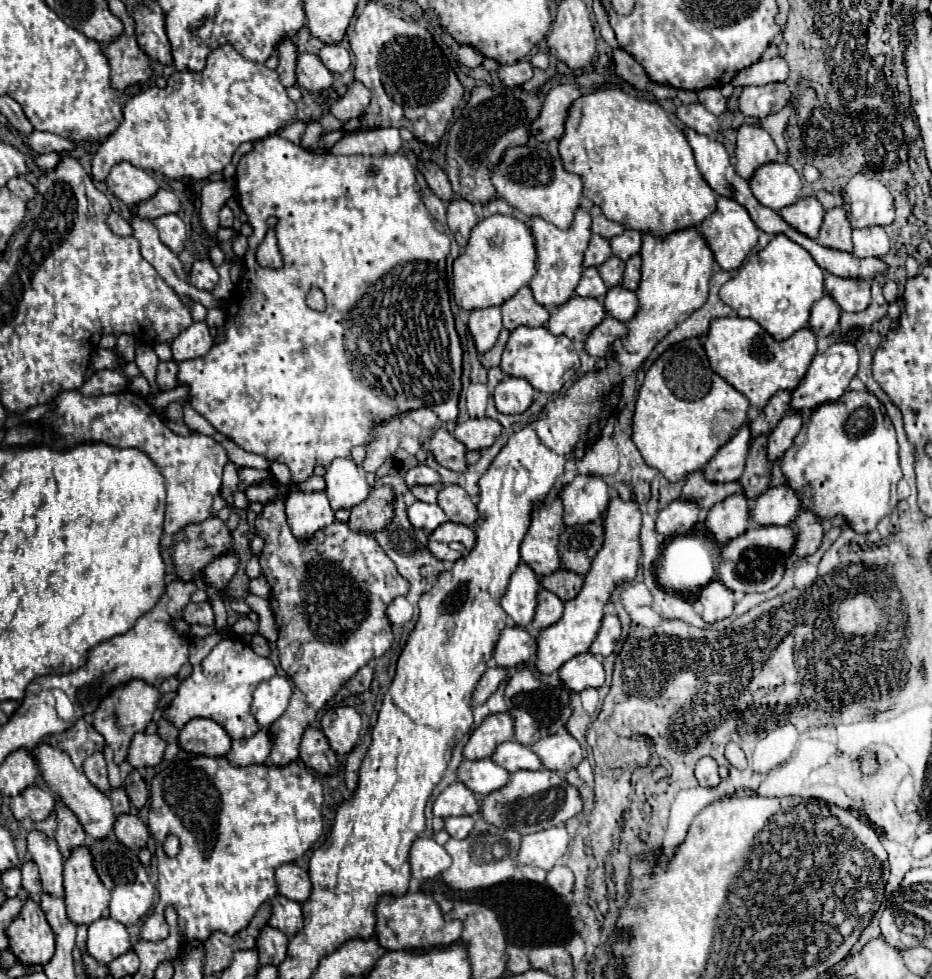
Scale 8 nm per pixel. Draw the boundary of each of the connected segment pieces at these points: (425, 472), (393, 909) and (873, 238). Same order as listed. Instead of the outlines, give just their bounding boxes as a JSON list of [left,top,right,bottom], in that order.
[[406,464,442,486],[376,892,462,950],[852,226,890,258]]

